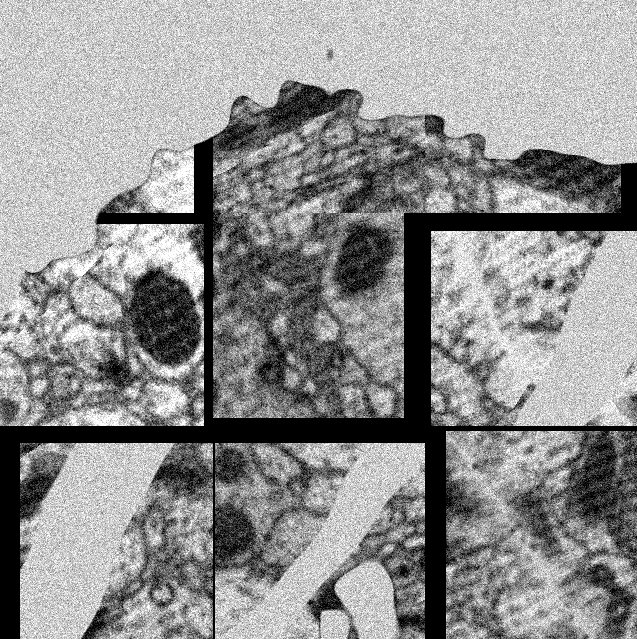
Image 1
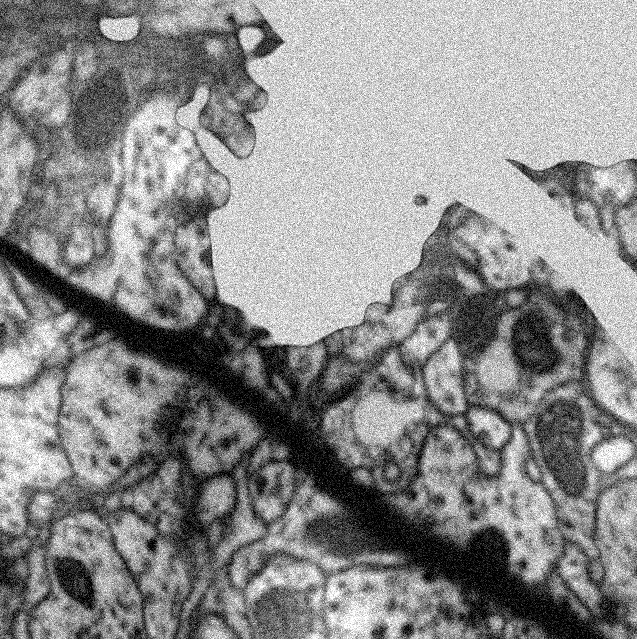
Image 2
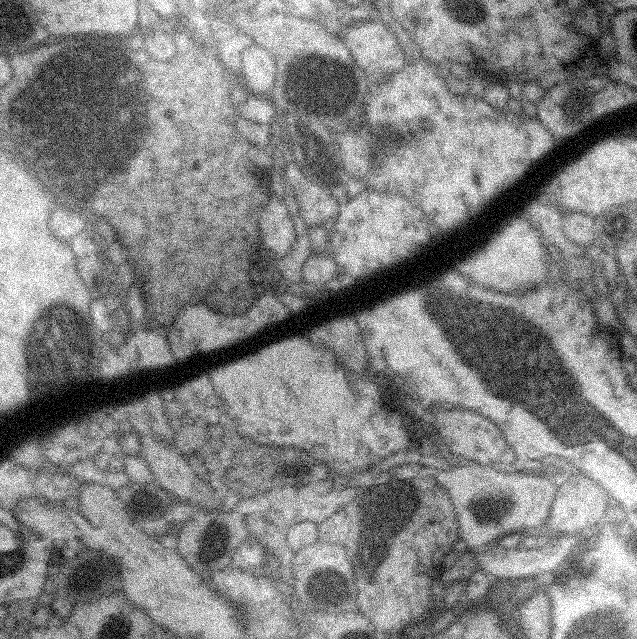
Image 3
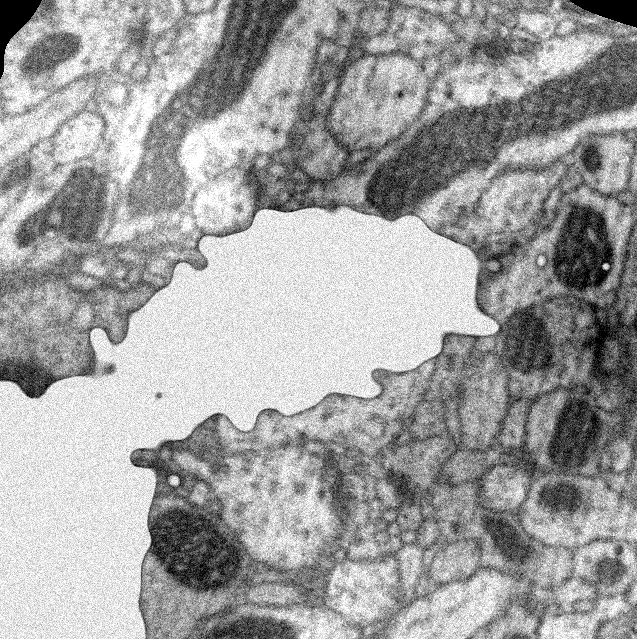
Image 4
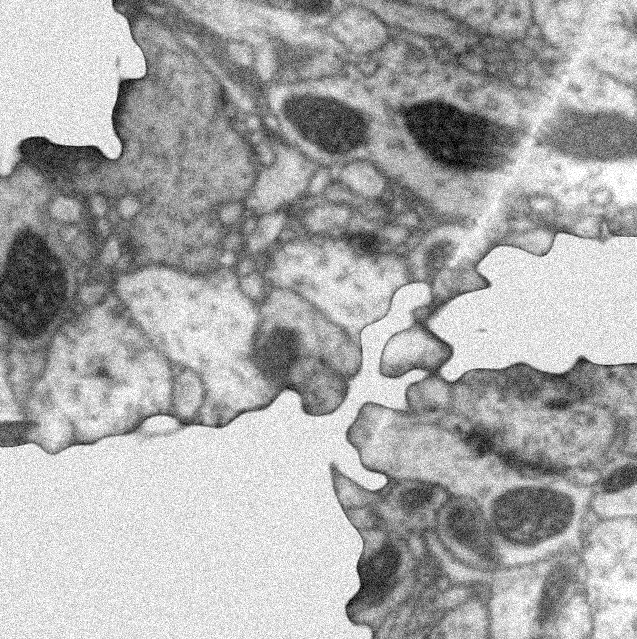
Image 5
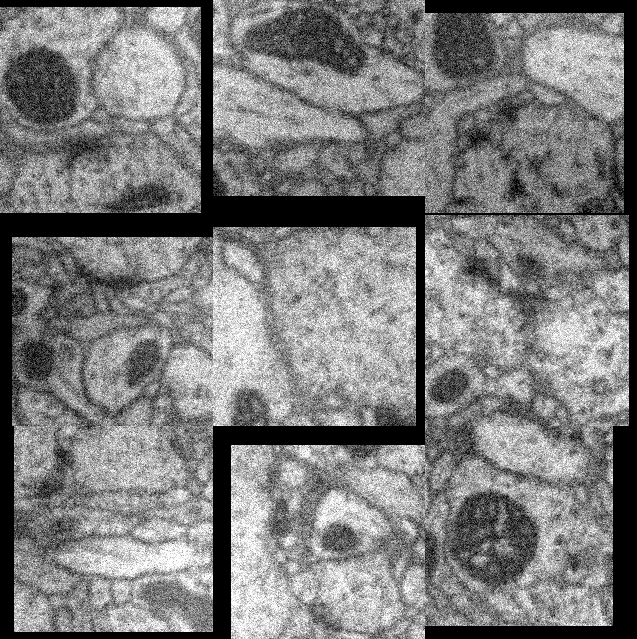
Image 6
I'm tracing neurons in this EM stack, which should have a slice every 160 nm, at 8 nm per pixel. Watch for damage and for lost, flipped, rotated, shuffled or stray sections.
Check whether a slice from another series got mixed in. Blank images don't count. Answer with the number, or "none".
2

